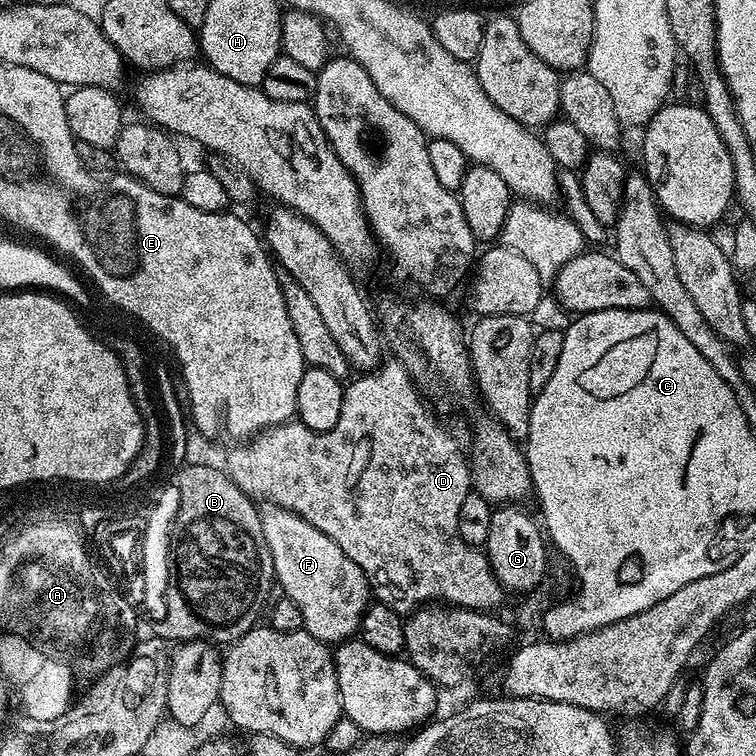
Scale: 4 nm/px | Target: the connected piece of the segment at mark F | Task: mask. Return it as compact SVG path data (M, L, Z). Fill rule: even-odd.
M267 502L261 503L259 509L262 534L266 534L266 542L276 571L275 583L279 591L281 588L284 591L281 593L292 600L294 606L298 606L302 613L303 631L323 640L329 646L353 639L360 631L360 623L370 603L368 579L362 574L360 567L350 558L346 558L342 546L338 546L334 538L322 534L322 530L314 530L314 526L310 526L310 522L306 522L298 514Z

